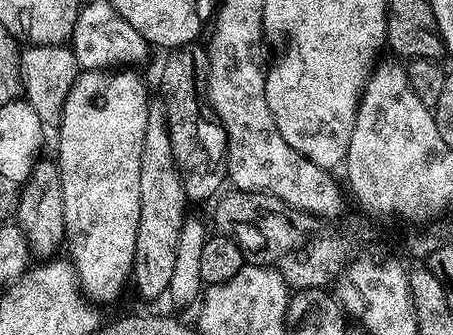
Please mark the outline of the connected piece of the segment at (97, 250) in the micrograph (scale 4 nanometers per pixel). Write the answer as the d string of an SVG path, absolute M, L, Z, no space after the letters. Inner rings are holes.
M117 70L104 87L104 99L69 95L58 124L66 251L68 247L81 284L94 301L119 297L124 278L131 276L138 241L142 137L146 137L150 92L132 71Z

